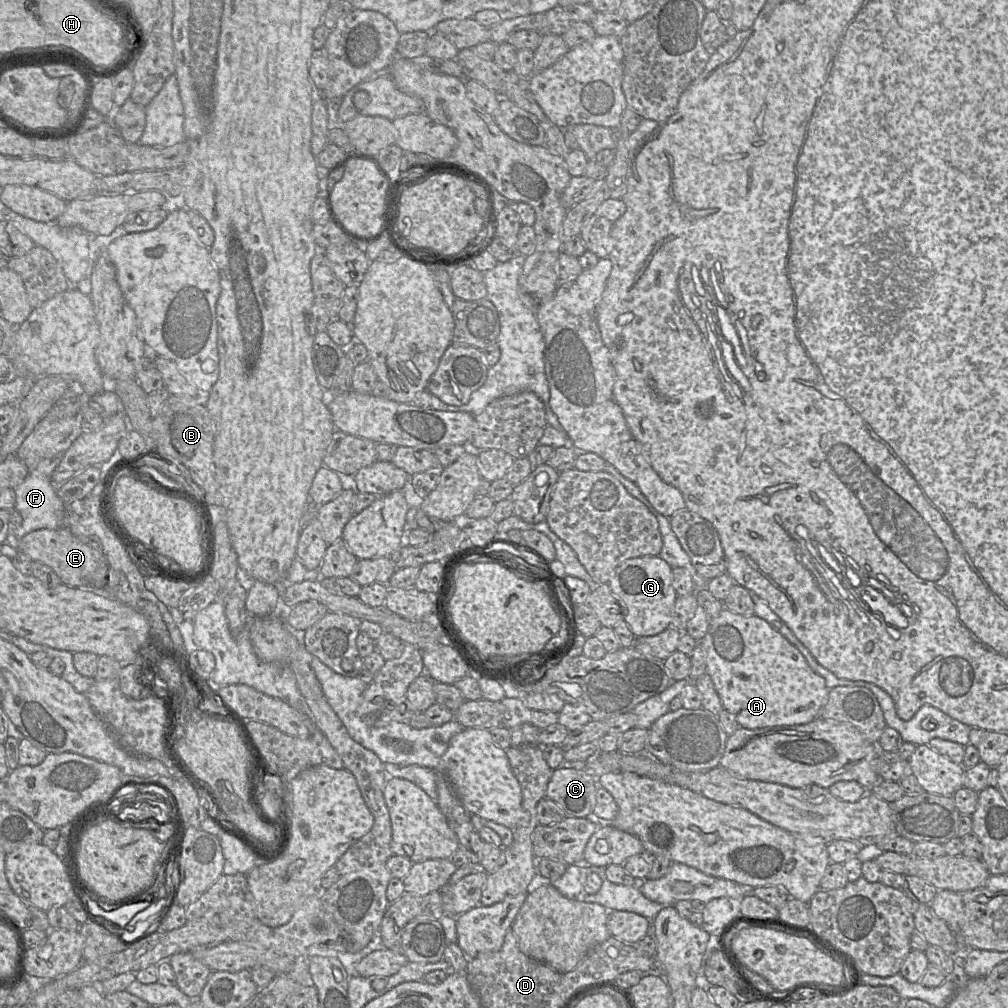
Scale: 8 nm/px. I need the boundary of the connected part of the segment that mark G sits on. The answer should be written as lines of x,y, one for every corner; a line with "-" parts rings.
642,556
624,561
608,582
622,606
623,619
635,637
654,636
671,626
677,594
673,588
671,566
657,556

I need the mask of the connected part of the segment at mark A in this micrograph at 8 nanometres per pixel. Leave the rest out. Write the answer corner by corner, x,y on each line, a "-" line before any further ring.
723,608
714,618
705,636
697,641
702,646
706,673
711,677
724,710
736,717
740,728
807,724
819,717
828,701
829,691
825,680
808,665
803,655
766,620
753,615
742,616

